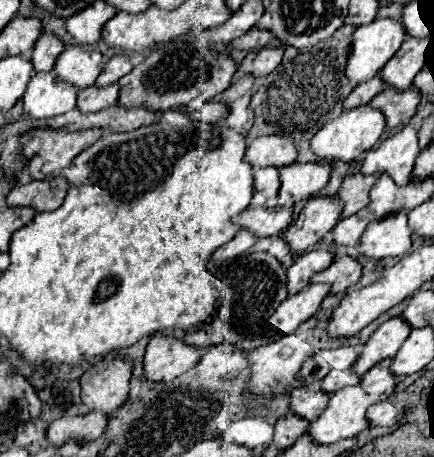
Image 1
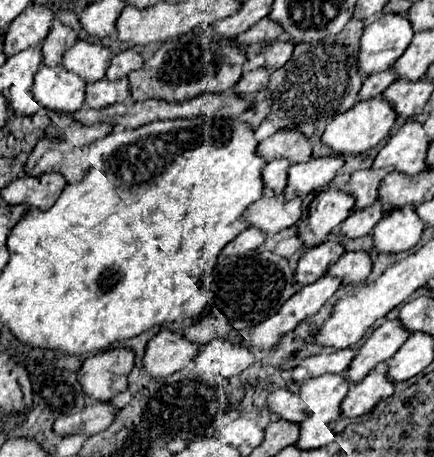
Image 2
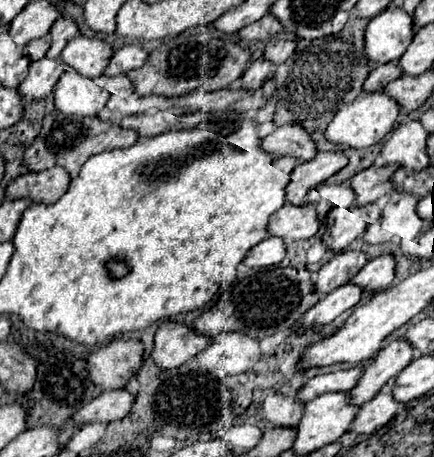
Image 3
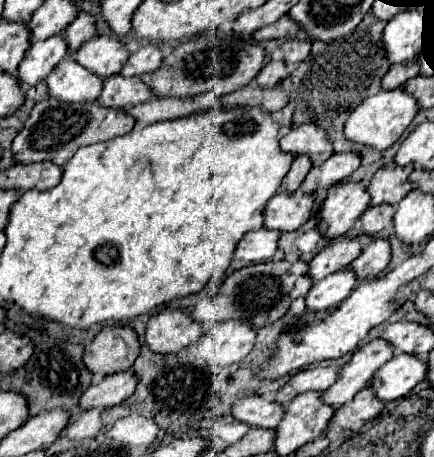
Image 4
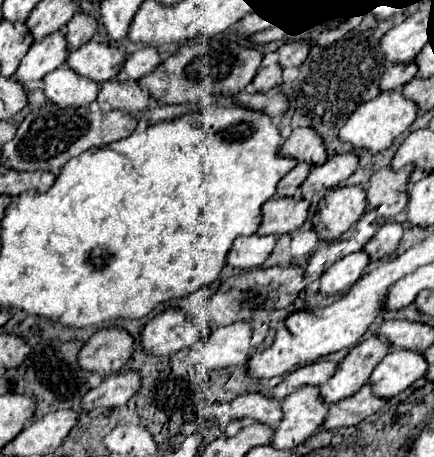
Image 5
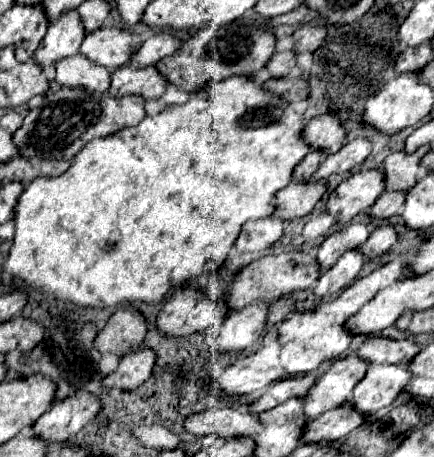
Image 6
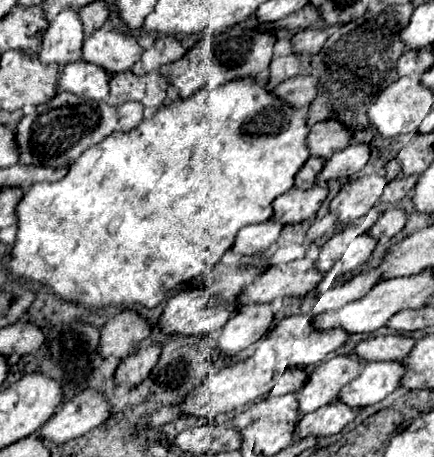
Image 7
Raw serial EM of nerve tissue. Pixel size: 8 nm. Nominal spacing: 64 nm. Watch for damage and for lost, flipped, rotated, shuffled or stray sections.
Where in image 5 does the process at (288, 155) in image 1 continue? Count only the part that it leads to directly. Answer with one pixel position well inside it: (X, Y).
(305, 144)

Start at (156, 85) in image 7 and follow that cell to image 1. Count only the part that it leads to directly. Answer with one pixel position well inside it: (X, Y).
(91, 100)

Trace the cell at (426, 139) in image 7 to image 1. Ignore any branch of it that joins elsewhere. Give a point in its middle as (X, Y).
(355, 193)

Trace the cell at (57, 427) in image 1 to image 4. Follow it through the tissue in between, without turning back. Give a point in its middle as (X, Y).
(120, 386)

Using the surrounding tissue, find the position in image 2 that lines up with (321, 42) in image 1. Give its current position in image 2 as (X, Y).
(326, 41)

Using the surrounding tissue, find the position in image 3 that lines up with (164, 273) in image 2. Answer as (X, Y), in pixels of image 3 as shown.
(168, 271)

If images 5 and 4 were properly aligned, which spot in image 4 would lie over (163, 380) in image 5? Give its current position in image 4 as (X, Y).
(172, 371)

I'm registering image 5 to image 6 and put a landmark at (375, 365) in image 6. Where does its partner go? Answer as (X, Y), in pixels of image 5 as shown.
(384, 356)

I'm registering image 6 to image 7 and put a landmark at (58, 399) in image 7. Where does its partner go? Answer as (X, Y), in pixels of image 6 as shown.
(63, 389)

